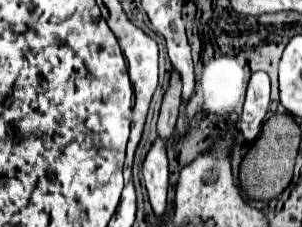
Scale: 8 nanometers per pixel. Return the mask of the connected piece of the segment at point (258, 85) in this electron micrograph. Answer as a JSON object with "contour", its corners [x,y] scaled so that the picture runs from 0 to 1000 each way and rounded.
{"contour":[[[848,313],[821,366],[808,498],[795,515],[795,577],[815,621],[841,621],[868,568],[894,471],[894,348],[887,322]]]}

